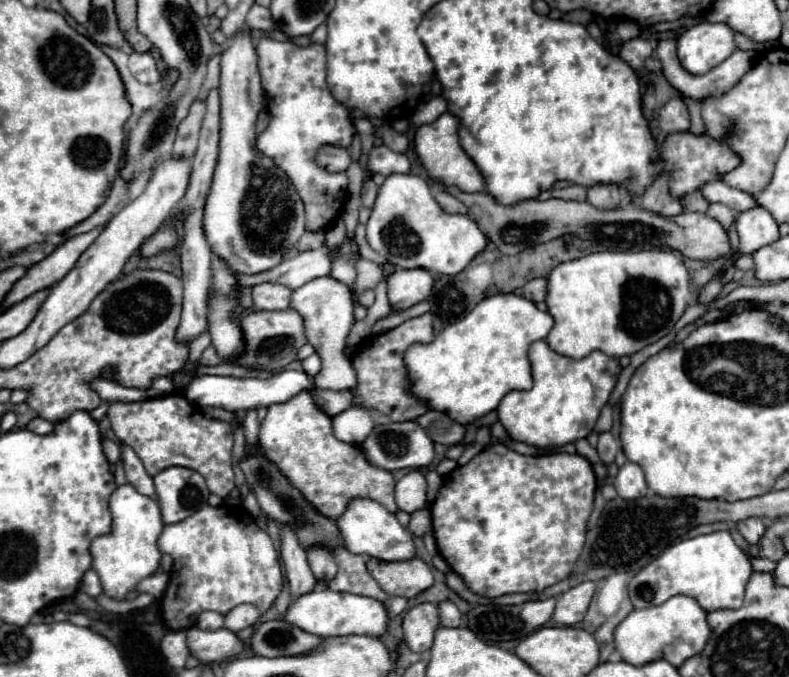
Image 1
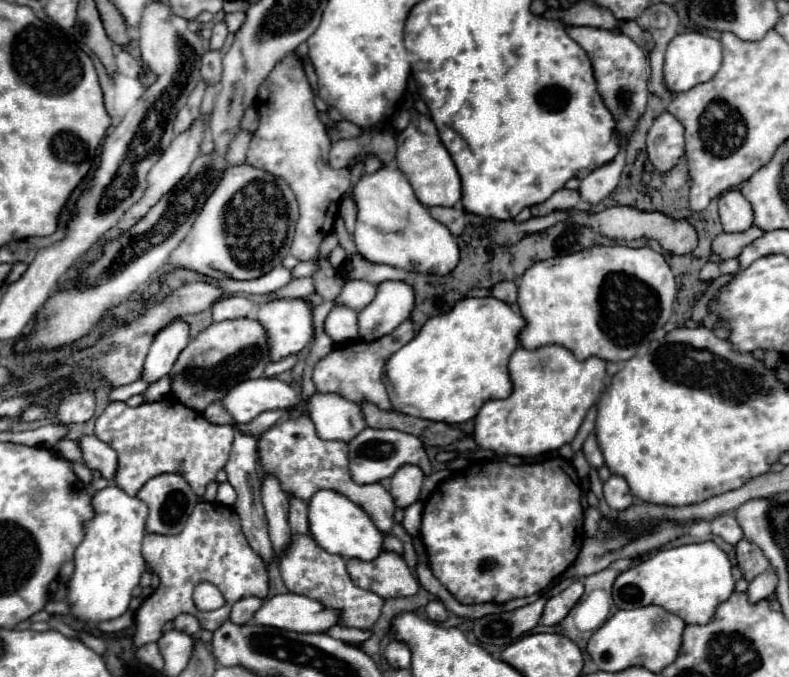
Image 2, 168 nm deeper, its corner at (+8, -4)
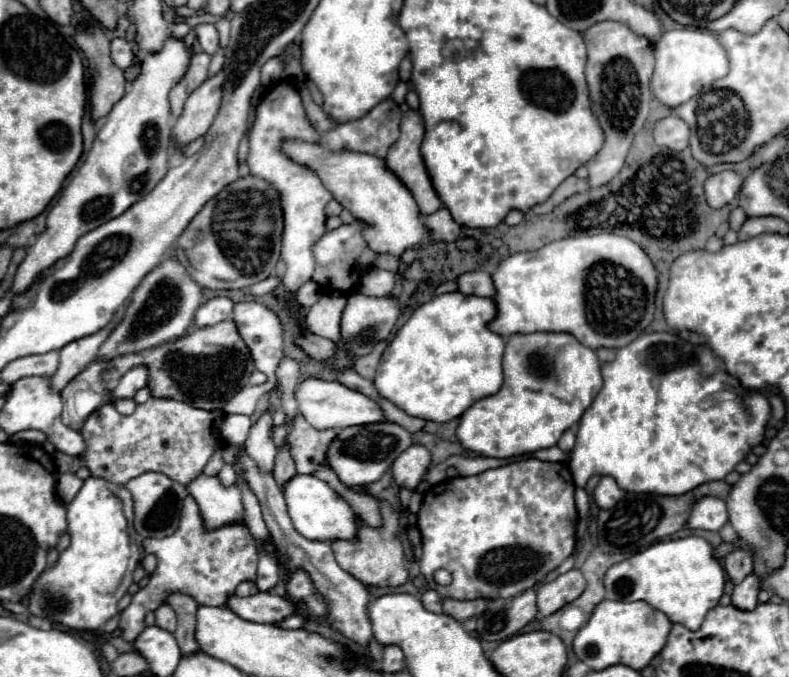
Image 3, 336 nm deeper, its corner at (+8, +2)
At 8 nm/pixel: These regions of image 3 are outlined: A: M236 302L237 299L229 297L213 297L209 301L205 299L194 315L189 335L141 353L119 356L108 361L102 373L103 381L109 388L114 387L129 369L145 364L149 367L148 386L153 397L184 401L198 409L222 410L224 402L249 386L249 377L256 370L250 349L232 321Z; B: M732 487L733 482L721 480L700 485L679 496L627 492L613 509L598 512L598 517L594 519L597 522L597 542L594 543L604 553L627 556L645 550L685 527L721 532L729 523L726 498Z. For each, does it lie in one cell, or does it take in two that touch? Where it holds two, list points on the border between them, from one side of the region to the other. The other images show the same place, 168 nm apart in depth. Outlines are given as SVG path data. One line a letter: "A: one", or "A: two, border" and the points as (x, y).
A: two, border (231, 318), (207, 326), (193, 327)
B: two, border (725, 500), (710, 495), (700, 497), (689, 511), (688, 519), (685, 522), (686, 526)

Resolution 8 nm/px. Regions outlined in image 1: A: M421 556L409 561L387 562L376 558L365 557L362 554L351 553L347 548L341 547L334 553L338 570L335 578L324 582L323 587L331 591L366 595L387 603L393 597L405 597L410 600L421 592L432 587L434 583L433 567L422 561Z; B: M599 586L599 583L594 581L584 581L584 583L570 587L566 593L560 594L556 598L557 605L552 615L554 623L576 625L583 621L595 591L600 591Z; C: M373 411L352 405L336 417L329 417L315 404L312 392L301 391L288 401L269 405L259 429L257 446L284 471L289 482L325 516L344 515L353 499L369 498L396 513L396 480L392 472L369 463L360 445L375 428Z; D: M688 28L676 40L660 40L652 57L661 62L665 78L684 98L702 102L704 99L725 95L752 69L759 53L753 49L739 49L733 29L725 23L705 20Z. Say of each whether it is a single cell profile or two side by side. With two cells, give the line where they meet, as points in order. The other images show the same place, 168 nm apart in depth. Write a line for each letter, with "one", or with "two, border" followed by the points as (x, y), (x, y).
A: two, border (366, 559), (365, 566), (369, 574), (389, 598)
B: one
C: two, border (332, 417), (332, 433), (340, 440), (359, 446)
D: two, border (676, 40), (678, 61), (688, 72), (693, 74), (705, 72), (738, 48)

